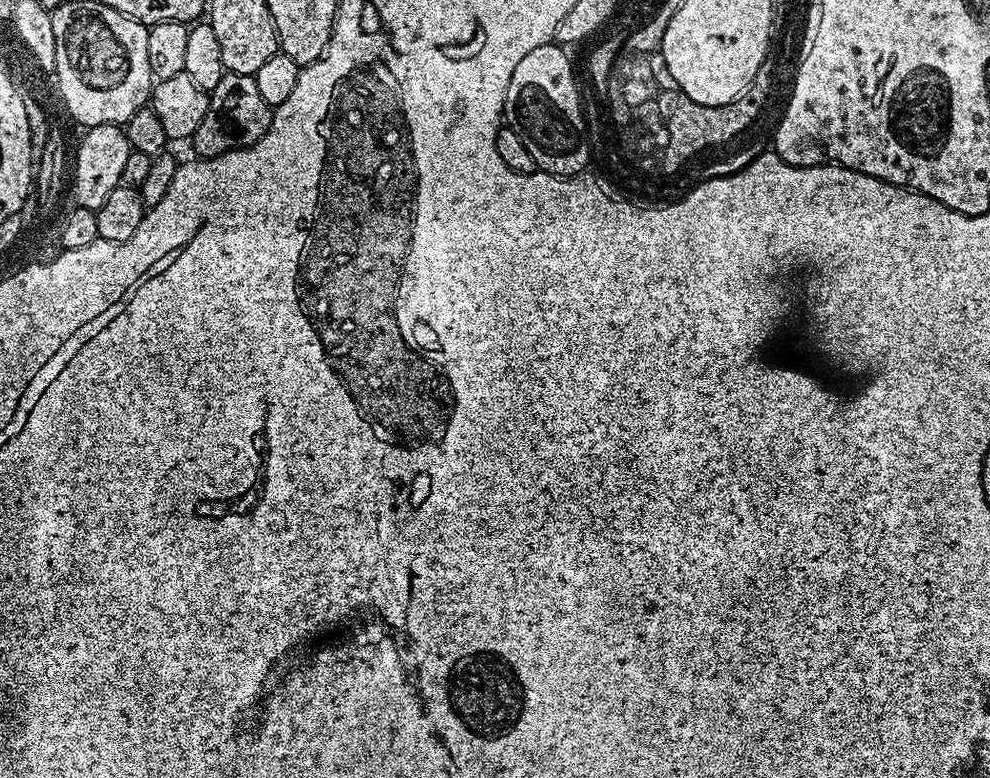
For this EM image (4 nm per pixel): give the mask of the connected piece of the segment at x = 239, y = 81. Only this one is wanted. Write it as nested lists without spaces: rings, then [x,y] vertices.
[[[225,71],[224,77],[214,86],[208,98],[206,118],[202,126],[190,137],[190,145],[197,157],[220,156],[223,152],[234,152],[238,148],[248,148],[266,134],[272,121],[274,109],[262,99],[255,76]]]

